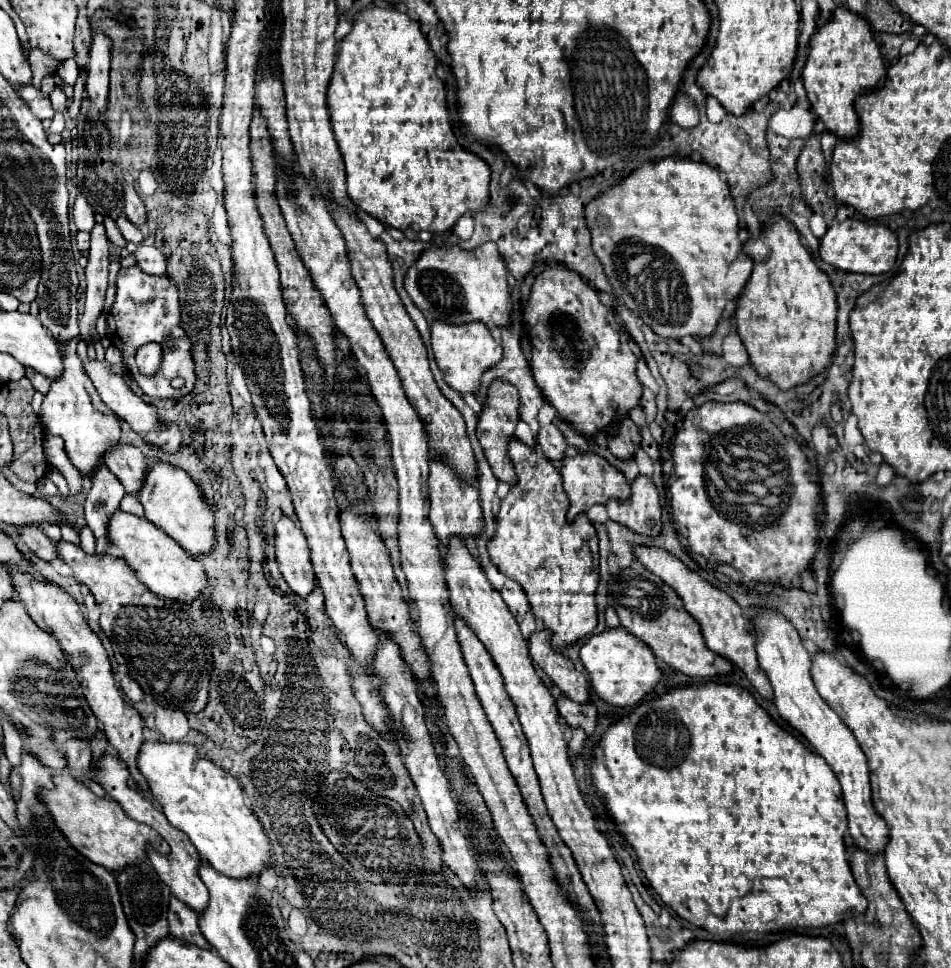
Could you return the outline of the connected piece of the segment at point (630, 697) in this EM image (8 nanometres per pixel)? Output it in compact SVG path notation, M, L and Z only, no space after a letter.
M623 628L591 636L587 644L583 644L581 648L581 660L589 672L595 692L611 706L637 704L643 696L653 692L653 688L661 680L661 670L657 666L657 658L651 652L651 648Z

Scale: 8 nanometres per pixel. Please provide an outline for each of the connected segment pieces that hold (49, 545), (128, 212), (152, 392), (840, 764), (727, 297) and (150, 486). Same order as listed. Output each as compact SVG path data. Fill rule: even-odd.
M27 528L27 532L21 530L21 538L35 552L35 556L39 556L45 562L51 562L59 556L55 544L43 534L41 528Z
M123 178L121 184L125 188L125 216L135 224L135 226L145 226L147 224L147 210L139 194L135 192L133 186L129 186Z
M139 266L121 268L117 276L117 296L107 314L107 336L123 352L123 362L145 396L181 400L193 390L195 364L191 356L191 338L181 328L181 306L177 286L167 276L151 276ZM147 342L155 342L163 348L163 364L155 376L143 376L135 364L135 352ZM177 376L185 380L185 386L181 390L171 388L171 380Z
M751 608L751 624L757 636L757 656L763 672L769 676L773 692L775 692L775 706L783 720L791 724L797 732L801 732L813 750L825 758L825 762L835 772L841 790L843 802L849 812L849 834L859 850L869 854L879 854L885 850L889 840L889 828L885 820L877 814L873 800L871 800L871 784L869 784L869 768L863 750L859 748L851 730L839 720L835 710L819 696L813 678L811 678L811 658L803 648L803 642L791 622L783 620L777 612L767 612L761 608Z
M661 160L657 164L643 164L629 178L589 202L585 218L593 238L593 252L601 260L615 294L625 308L665 340L711 336L727 302L737 300L751 276L753 260L743 252L739 218L729 184L715 168L703 162ZM735 260L737 272L731 274L729 266Z
M157 462L147 472L145 486L139 492L139 500L145 508L145 518L159 526L175 542L179 542L193 558L209 554L215 548L215 512L205 502L203 490L189 478L185 470L169 466L165 462Z

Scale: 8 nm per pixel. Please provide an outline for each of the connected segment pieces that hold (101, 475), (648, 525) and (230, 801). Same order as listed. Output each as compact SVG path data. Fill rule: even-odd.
M107 466L99 468L95 480L91 480L91 490L85 502L85 520L95 534L97 556L109 554L111 540L107 534L107 522L119 508L123 496L125 496L123 486L119 484L119 480L115 480L115 476L111 476L109 468Z
M639 476L639 480L631 484L631 496L627 500L609 500L607 514L609 520L627 526L637 534L651 538L661 534L659 494L649 478Z
M145 740L137 768L145 776L151 798L161 806L169 824L185 832L197 852L221 874L231 878L253 878L273 860L271 844L259 820L243 802L239 782L207 758L199 758L199 748L183 742Z

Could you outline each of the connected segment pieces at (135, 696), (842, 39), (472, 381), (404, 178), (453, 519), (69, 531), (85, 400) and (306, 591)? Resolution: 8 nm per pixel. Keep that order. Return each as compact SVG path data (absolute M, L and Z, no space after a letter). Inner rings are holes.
M123 676L121 680L121 688L125 692L125 696L131 700L131 702L139 702L143 698L143 692L139 688L139 684L135 680L131 680L131 676Z
M839 6L831 22L815 32L809 48L811 52L803 70L803 86L811 102L811 110L817 120L823 122L827 132L843 140L855 138L859 134L859 118L853 102L857 96L873 90L875 86L879 88L885 82L887 72L869 22Z
M431 322L431 346L433 346L437 366L443 372L443 378L459 394L475 394L477 388L481 386L483 372L495 366L503 356L501 344L497 344L489 328L479 322L471 322L463 326Z
M371 6L365 8L363 12L359 12L355 16L353 22L353 30L345 36L345 40L341 42L341 52L339 52L339 60L335 64L333 70L333 78L331 78L331 86L329 86L329 94L327 94L327 102L329 102L329 110L331 110L331 124L333 124L333 132L335 132L335 140L345 164L345 174L347 174L347 194L353 200L355 206L359 206L363 212L367 212L369 216L377 218L381 224L387 224L391 228L397 230L407 230L413 228L413 232L423 232L427 228L427 232L435 232L435 234L445 234L447 230L453 230L455 222L467 214L467 212L479 212L489 204L489 166L477 158L475 154L463 150L457 144L457 138L453 134L451 122L449 122L449 112L447 112L447 102L445 102L445 86L443 82L437 78L435 74L437 68L437 58L427 42L427 38L421 34L421 26L419 22L411 20L405 12L399 12L397 8L379 8L379 6Z
M429 460L429 522L433 524L435 536L443 548L449 546L451 538L479 538L483 532L483 512L479 504L479 490L461 482L451 468L443 466L441 460Z
M63 523L60 528L63 540L80 546L78 531L72 525Z
M59 344L59 348L63 354L65 372L59 380L51 382L51 390L43 400L39 420L47 434L63 438L65 452L73 466L83 476L93 476L95 470L103 464L105 454L121 442L121 424L115 412L111 412L103 400L99 400L91 380L83 376L83 368L79 368L81 358L77 354L77 344Z
M281 516L275 532L275 554L281 574L297 596L307 598L313 592L317 580L311 568L305 534L289 516Z

